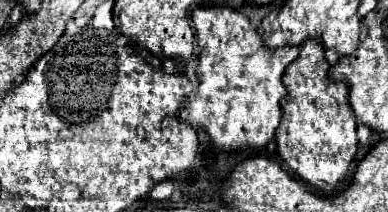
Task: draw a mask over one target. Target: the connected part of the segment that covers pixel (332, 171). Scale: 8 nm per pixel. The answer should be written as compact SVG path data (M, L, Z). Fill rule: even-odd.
M315 38L305 40L305 44L301 44L301 52L299 58L293 60L287 68L287 72L283 74L283 84L287 88L287 96L281 100L281 124L275 132L275 140L277 140L277 152L279 156L285 160L285 164L299 174L307 184L315 186L317 190L323 192L331 192L347 174L355 152L357 152L357 120L353 110L349 108L349 88L345 86L345 82L333 82L329 78L329 64L325 60L325 48L321 46L321 42L317 42Z

